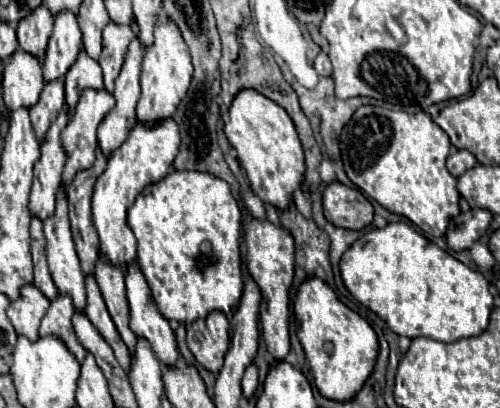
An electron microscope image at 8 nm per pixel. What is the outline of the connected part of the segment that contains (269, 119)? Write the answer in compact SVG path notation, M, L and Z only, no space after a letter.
M243 89L237 93L229 109L229 123L225 125L225 135L231 147L237 151L237 159L247 173L251 191L263 203L287 211L293 205L295 189L299 189L305 179L301 141L287 111L271 99L263 97L261 93L253 89Z

